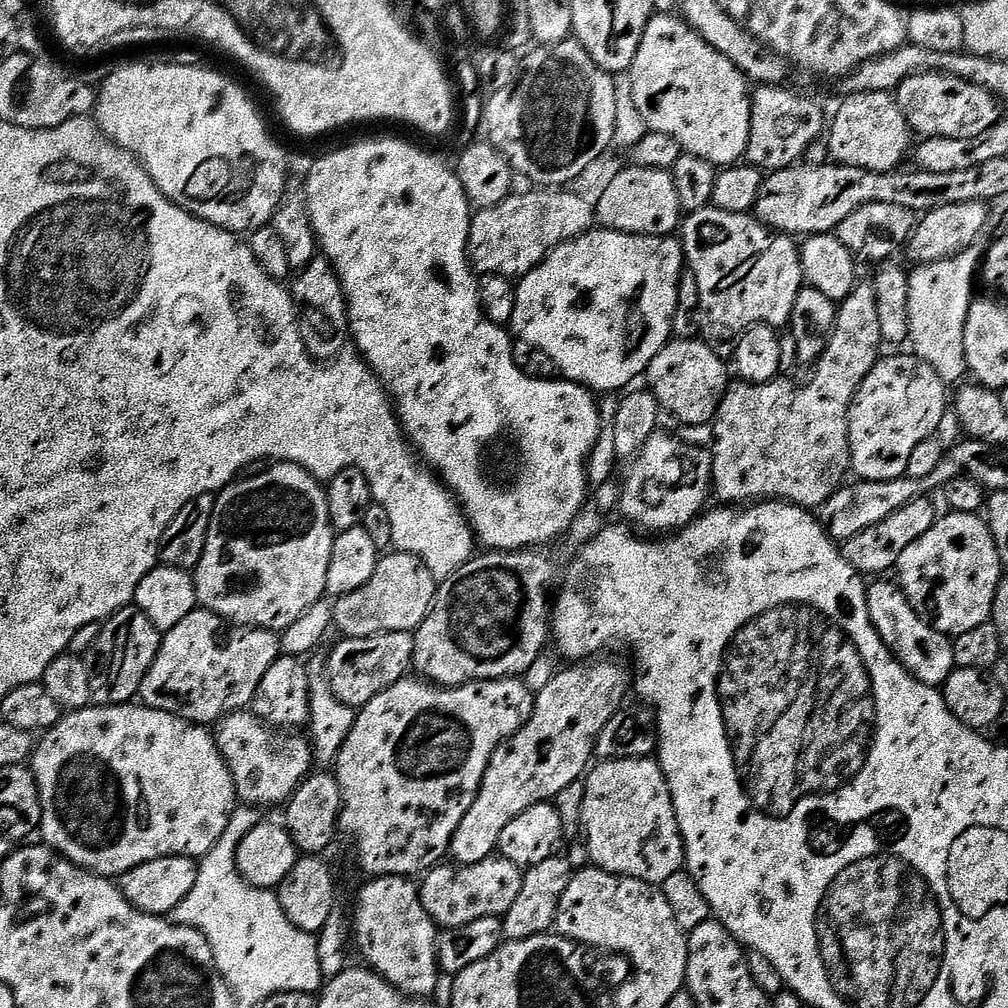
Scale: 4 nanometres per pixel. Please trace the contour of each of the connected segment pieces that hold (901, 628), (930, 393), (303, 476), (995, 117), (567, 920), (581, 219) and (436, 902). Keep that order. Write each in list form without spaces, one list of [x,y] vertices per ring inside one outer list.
[[[877,579],[866,588],[868,617],[874,630],[913,680],[921,684],[943,685],[956,668],[952,640],[945,633],[934,630],[922,618],[918,618],[918,614],[904,597],[904,591],[895,583],[887,584],[884,580],[887,579]]]
[[[916,355],[883,357],[873,365],[853,392],[848,407],[848,464],[860,480],[898,480],[905,475],[911,451],[924,440],[933,439],[944,420],[944,391],[945,383]]]
[[[276,462],[265,468],[268,469],[265,472],[258,473],[257,476],[245,475],[243,478],[233,480],[232,482],[236,485],[236,488],[228,484],[225,487],[228,492],[220,489],[224,493],[224,500],[220,500],[220,508],[215,508],[216,520],[210,520],[212,521],[212,536],[206,536],[201,558],[194,569],[196,599],[201,609],[222,617],[229,625],[283,630],[289,628],[311,604],[321,603],[322,597],[325,595],[324,583],[326,582],[326,570],[332,553],[334,529],[328,517],[328,497],[321,481],[296,464]]]
[[[918,72],[894,89],[894,101],[909,129],[925,138],[972,138],[1000,121],[1002,105],[985,88],[962,82],[942,72]]]
[[[587,867],[571,873],[571,880],[557,904],[555,931],[592,950],[596,950],[599,944],[612,944],[612,949],[624,948],[624,958],[636,956],[635,964],[640,964],[636,973],[648,972],[660,988],[668,984],[668,996],[675,1001],[685,987],[688,943],[678,922],[674,922],[673,911],[663,891],[644,880],[612,876],[601,868]]]
[[[532,190],[536,192],[520,192],[509,194],[500,204],[479,209],[471,217],[468,226],[468,251],[466,253],[471,267],[480,274],[519,278],[525,272],[535,268],[548,254],[549,248],[557,248],[566,240],[572,240],[593,227],[594,208],[580,196],[568,190]]]
[[[499,854],[487,856],[482,862],[444,867],[431,869],[418,884],[420,901],[426,914],[430,914],[430,918],[441,929],[466,926],[466,922],[487,916],[502,918],[522,889],[523,871]]]

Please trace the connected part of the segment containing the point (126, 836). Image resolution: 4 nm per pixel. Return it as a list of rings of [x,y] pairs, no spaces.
[[[139,702],[89,706],[61,715],[56,725],[39,737],[30,757],[30,769],[36,776],[37,788],[40,791],[41,822],[39,831],[44,832],[43,843],[53,852],[59,852],[65,860],[70,860],[72,863],[80,865],[81,868],[87,868],[89,872],[94,872],[97,876],[119,878],[134,866],[142,866],[142,862],[150,862],[154,858],[166,858],[167,856],[199,858],[206,855],[210,846],[214,846],[214,842],[222,836],[228,816],[238,804],[232,775],[225,766],[223,758],[220,757],[220,751],[216,749],[213,733],[207,727],[191,724],[189,720],[183,720],[169,712],[146,708]]]

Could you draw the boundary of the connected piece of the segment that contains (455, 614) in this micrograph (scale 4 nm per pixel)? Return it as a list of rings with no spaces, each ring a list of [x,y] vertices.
[[[488,550],[480,556],[473,555],[471,560],[466,561],[454,574],[443,577],[437,583],[436,593],[432,599],[430,610],[426,614],[424,621],[416,627],[412,637],[412,662],[411,667],[417,668],[419,675],[425,681],[437,686],[455,686],[457,684],[471,684],[474,680],[499,680],[501,678],[520,678],[528,673],[530,666],[545,651],[545,644],[550,638],[550,596],[548,591],[552,588],[552,579],[556,576],[556,568],[552,565],[552,560],[544,550]]]

